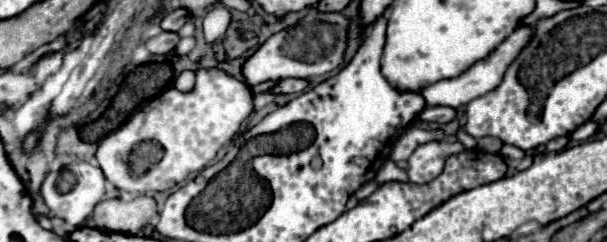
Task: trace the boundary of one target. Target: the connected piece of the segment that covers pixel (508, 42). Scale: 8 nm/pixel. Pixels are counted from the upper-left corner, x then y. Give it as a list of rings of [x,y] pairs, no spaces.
[[[518,28],[514,34],[510,34],[506,40],[502,40],[486,58],[474,62],[466,72],[462,72],[460,76],[456,78],[444,78],[444,80],[438,80],[434,84],[428,84],[420,90],[420,94],[424,96],[426,100],[426,106],[450,106],[450,108],[460,108],[460,106],[466,106],[468,102],[472,102],[474,98],[478,96],[484,96],[486,92],[494,90],[500,82],[502,82],[502,76],[506,72],[506,68],[510,66],[510,62],[514,60],[514,56],[518,56],[518,52],[528,44],[532,36],[532,30],[530,28]]]

